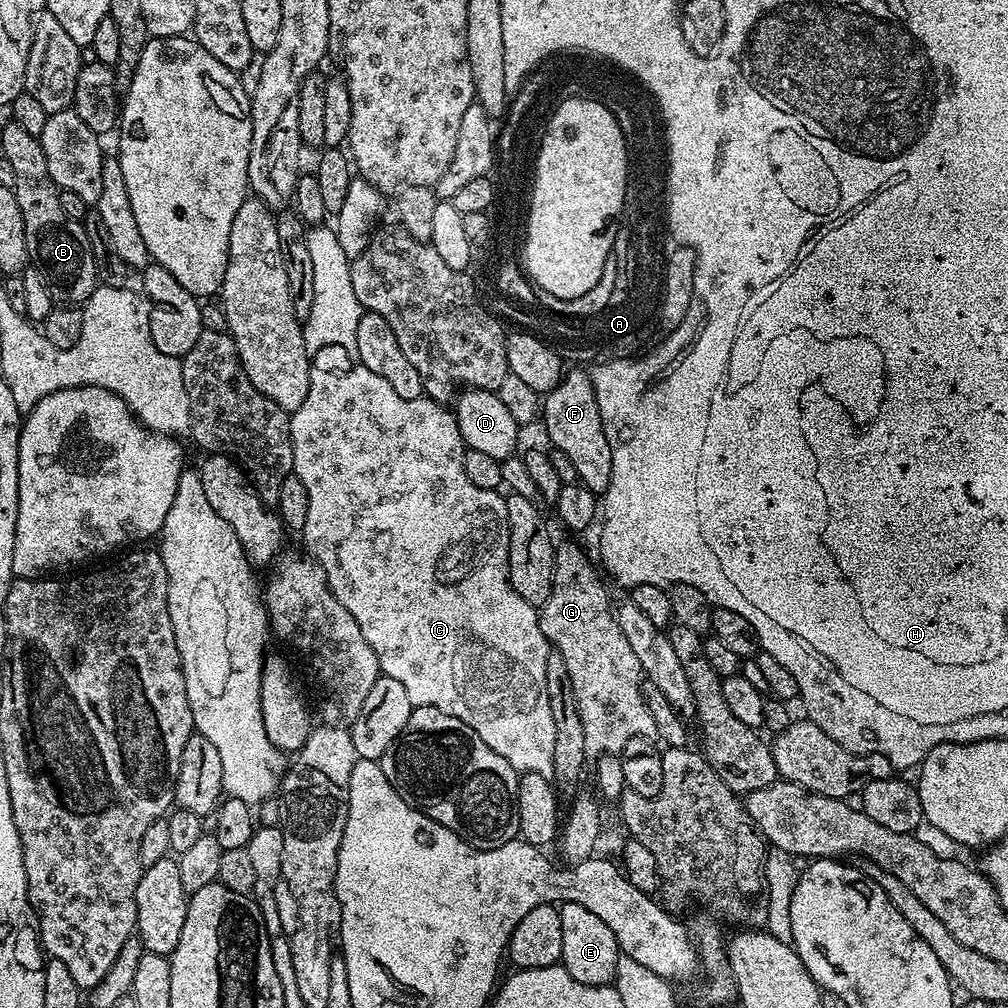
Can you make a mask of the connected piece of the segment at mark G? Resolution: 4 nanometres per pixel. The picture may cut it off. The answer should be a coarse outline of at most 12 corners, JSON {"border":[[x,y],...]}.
{"border":[[557,543],[540,629],[588,756],[656,736],[644,673],[587,554]]}

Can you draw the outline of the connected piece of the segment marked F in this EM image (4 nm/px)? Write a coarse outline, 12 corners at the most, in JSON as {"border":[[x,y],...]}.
{"border":[[587,371],[542,400],[551,447],[603,494],[614,454]]}

